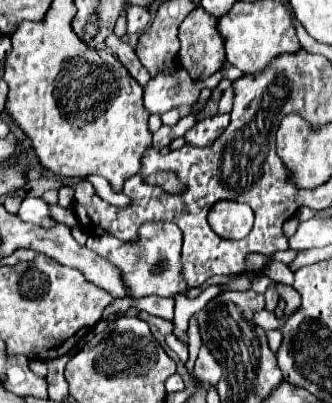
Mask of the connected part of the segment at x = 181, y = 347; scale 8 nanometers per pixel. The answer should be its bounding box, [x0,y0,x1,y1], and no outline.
[165,337,189,363]

